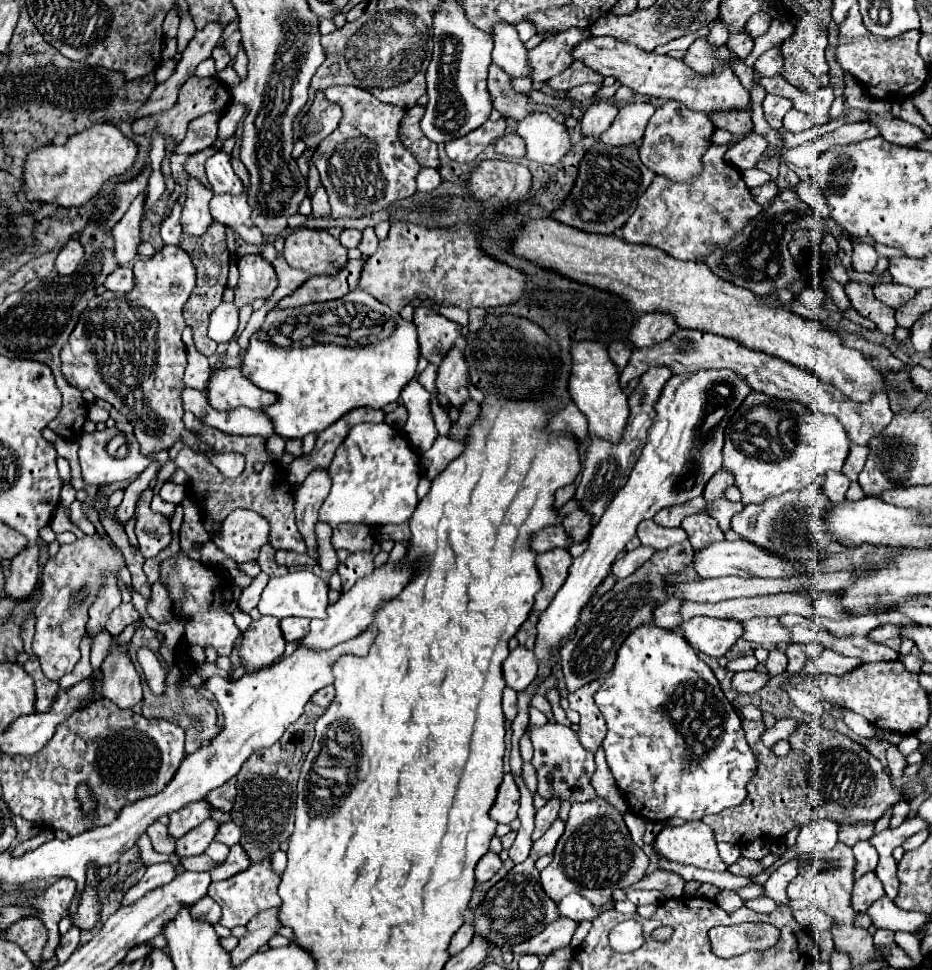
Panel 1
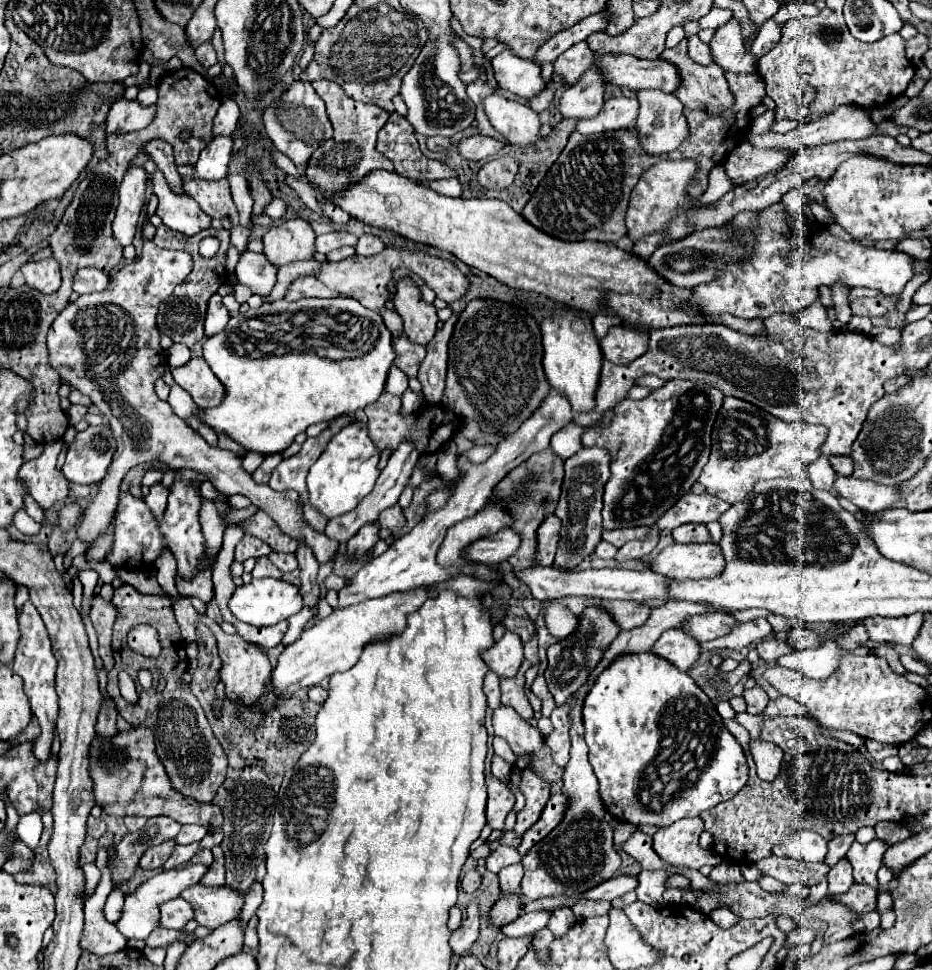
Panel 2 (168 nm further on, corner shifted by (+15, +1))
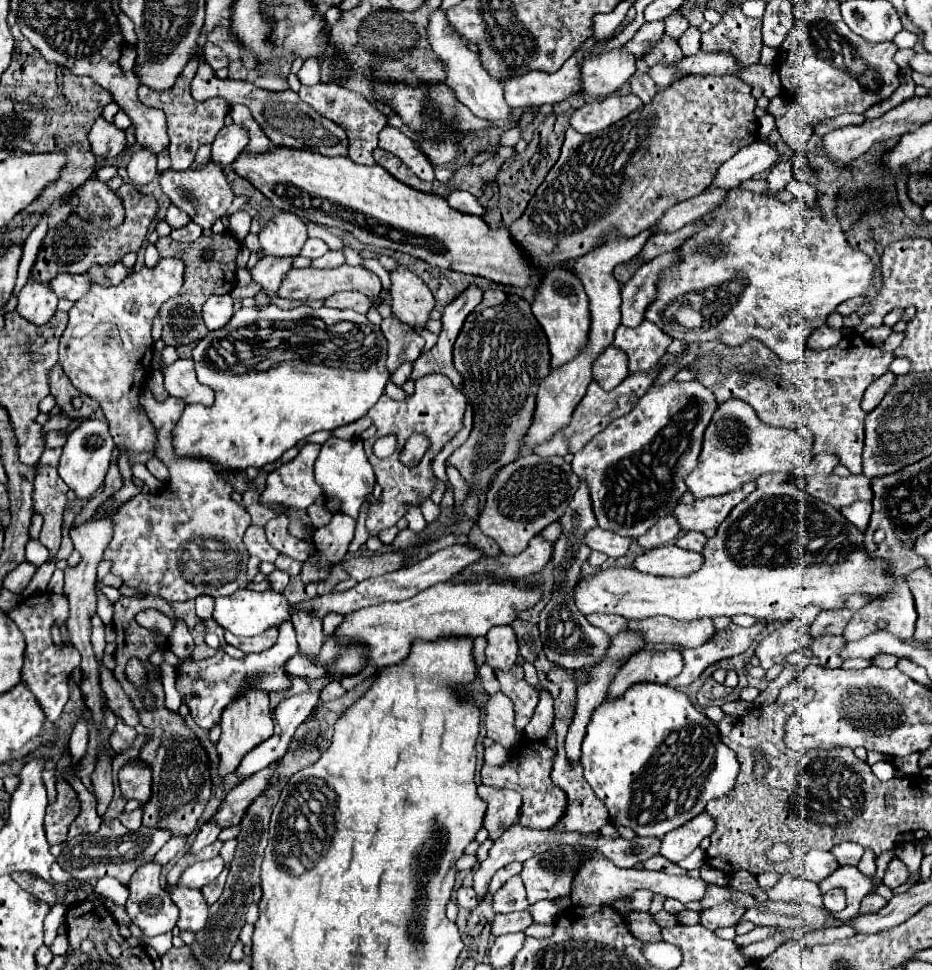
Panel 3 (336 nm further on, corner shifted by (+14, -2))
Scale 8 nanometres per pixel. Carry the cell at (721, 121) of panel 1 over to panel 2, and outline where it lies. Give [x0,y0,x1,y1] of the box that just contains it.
[663,39,733,115]

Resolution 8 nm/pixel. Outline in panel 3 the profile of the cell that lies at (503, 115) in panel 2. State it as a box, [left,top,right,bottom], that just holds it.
[428,8,510,120]

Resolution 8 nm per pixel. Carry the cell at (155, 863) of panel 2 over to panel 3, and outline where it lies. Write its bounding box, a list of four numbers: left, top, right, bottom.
[126,862,178,936]

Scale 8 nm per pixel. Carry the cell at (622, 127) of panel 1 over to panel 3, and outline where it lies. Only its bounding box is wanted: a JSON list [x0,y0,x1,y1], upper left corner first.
[570,94,642,134]

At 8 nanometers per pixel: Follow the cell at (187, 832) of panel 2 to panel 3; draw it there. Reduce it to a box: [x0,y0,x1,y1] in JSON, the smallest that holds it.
[154,838,188,866]

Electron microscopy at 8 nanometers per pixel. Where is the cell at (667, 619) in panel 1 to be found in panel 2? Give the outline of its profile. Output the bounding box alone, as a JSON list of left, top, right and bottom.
[599,601,651,629]

